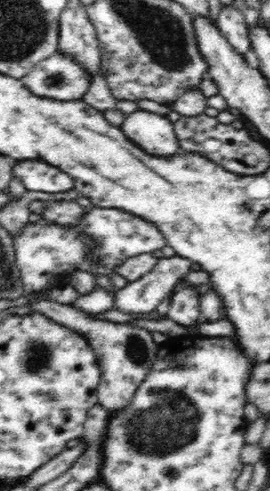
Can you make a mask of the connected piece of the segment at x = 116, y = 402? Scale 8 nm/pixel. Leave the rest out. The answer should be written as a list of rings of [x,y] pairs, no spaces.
[[[46,298],[28,307],[34,312],[42,313],[59,325],[75,329],[92,346],[101,370],[101,381],[98,385],[98,401],[111,413],[125,408],[125,405],[133,401],[132,398],[137,388],[141,385],[147,373],[149,373],[154,361],[163,351],[159,345],[155,344],[151,332],[137,325],[95,319],[89,312],[85,312],[71,304],[59,304],[54,300],[47,300]]]

